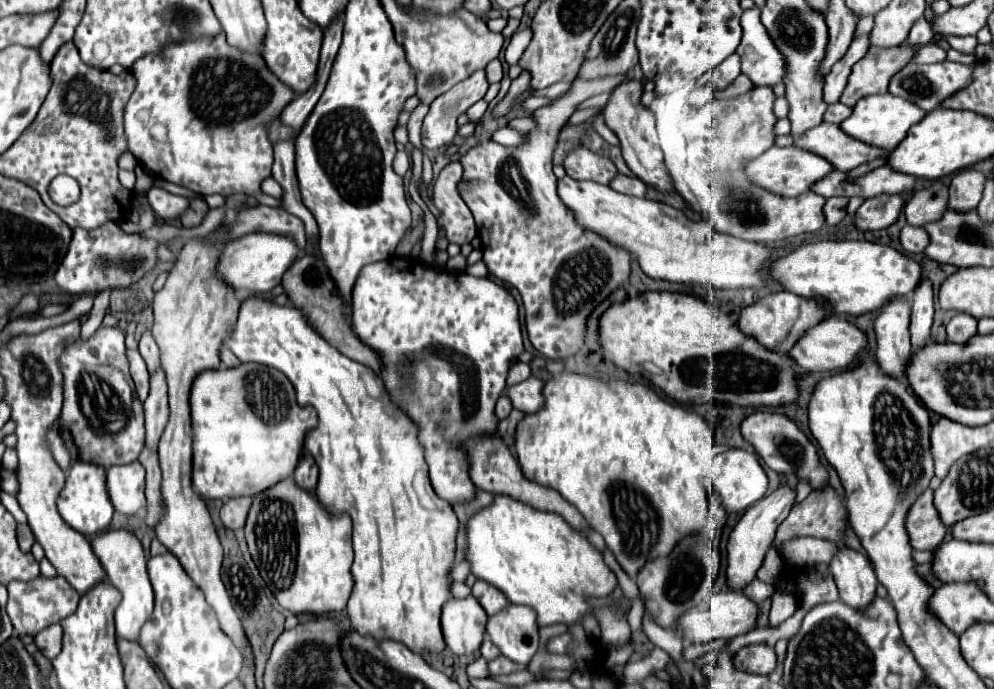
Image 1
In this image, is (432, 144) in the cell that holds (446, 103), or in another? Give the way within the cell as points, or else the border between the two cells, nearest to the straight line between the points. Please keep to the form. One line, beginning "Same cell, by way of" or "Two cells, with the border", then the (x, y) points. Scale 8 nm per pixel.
Same cell, by way of (437, 132)

